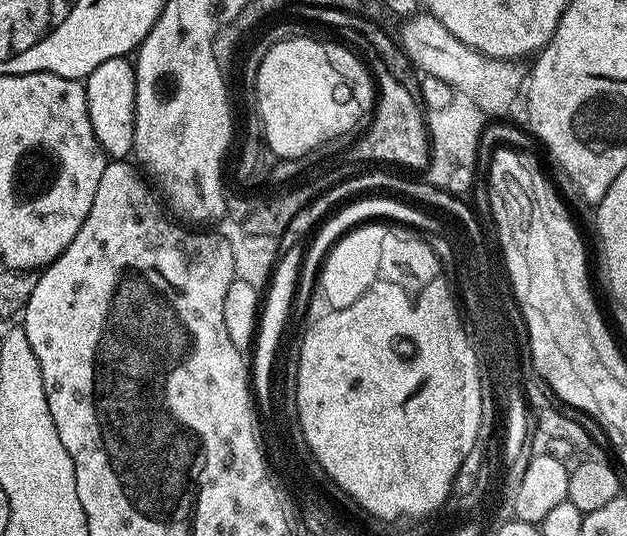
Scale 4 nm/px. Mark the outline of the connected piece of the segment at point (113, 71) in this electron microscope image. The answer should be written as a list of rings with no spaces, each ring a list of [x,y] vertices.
[[[117,56],[108,62],[100,62],[96,70],[87,76],[84,81],[86,89],[86,101],[88,102],[88,114],[92,122],[92,130],[100,142],[100,146],[110,160],[126,160],[134,151],[134,66],[129,59]]]

